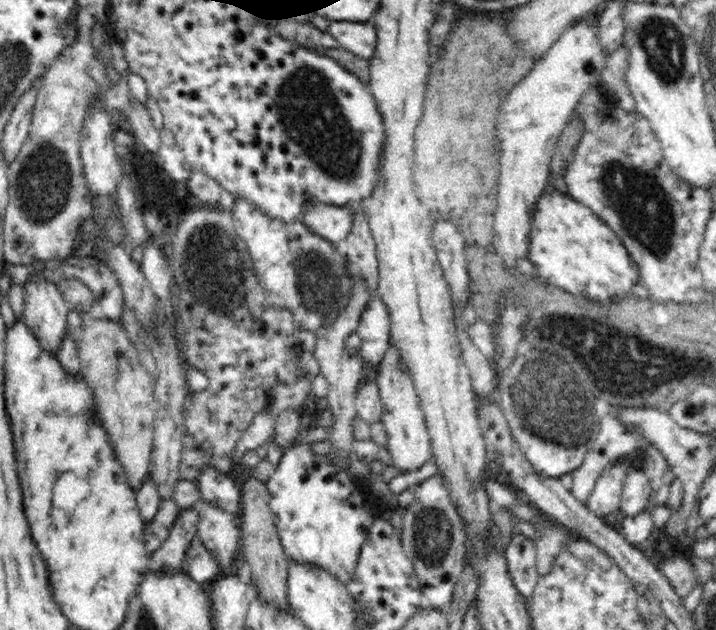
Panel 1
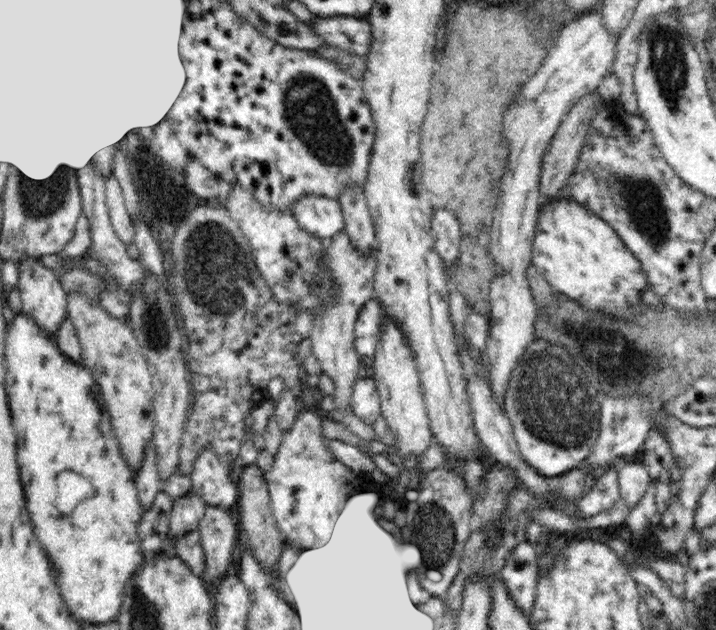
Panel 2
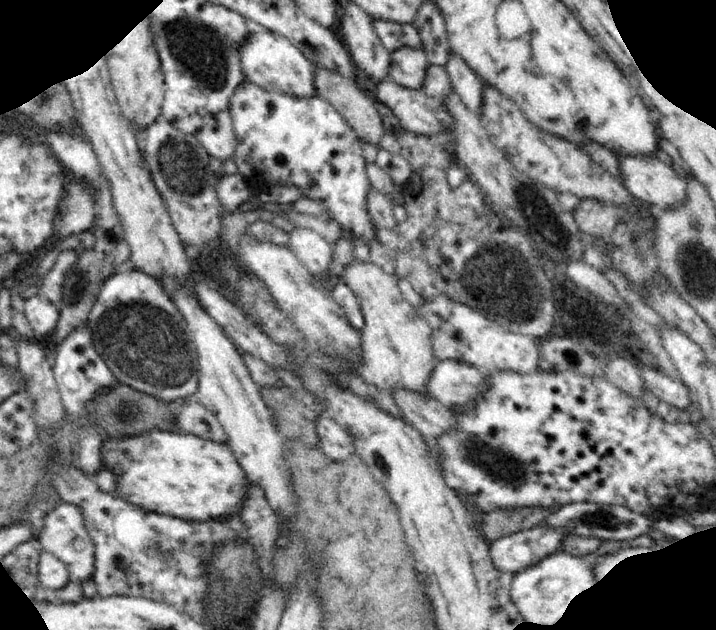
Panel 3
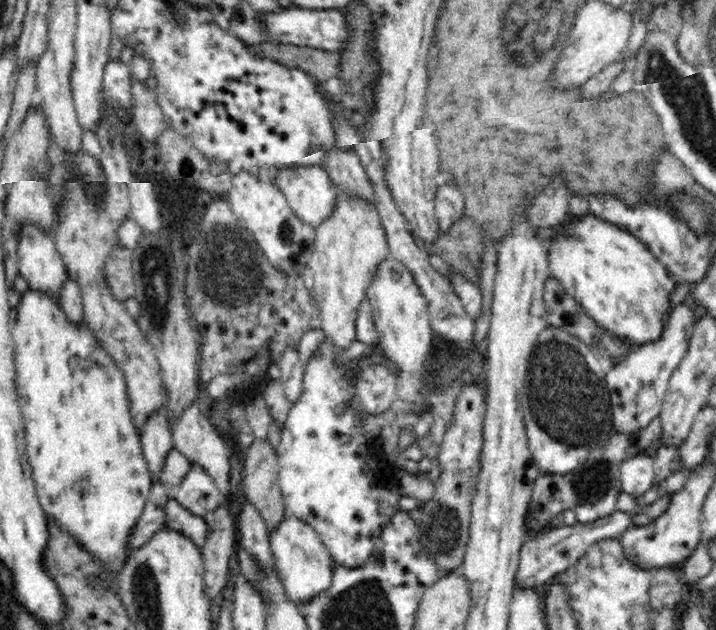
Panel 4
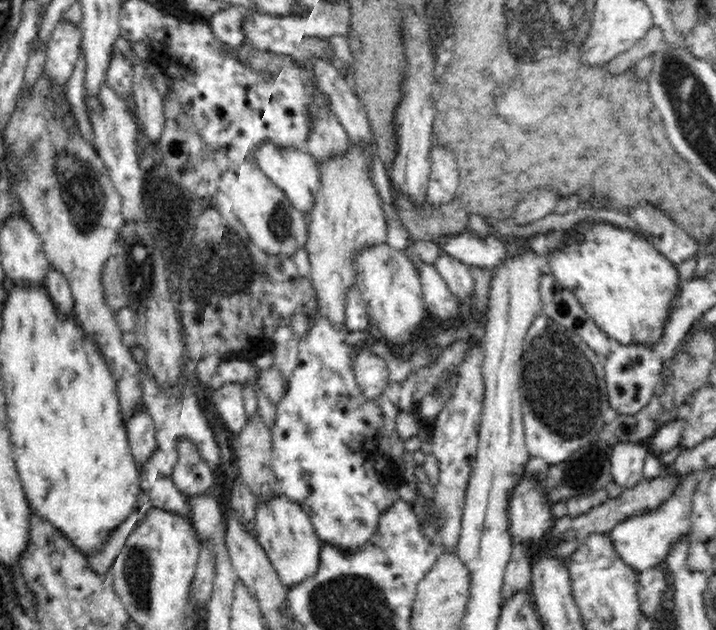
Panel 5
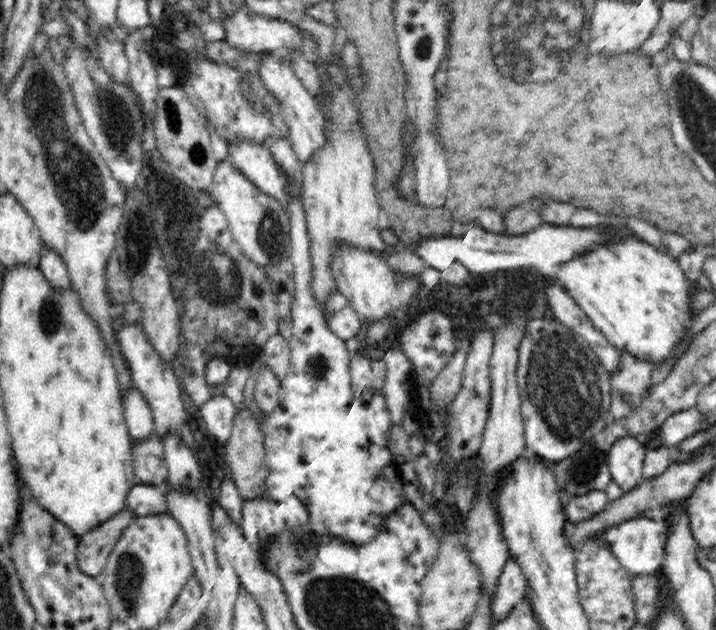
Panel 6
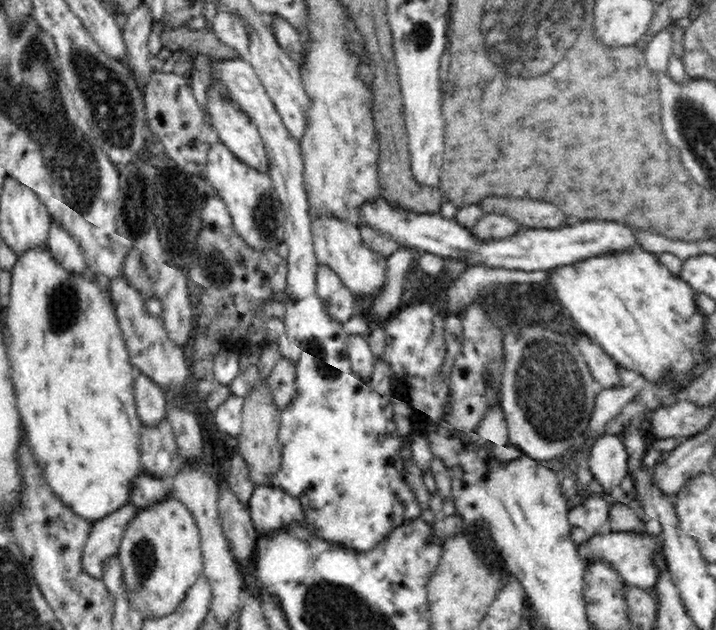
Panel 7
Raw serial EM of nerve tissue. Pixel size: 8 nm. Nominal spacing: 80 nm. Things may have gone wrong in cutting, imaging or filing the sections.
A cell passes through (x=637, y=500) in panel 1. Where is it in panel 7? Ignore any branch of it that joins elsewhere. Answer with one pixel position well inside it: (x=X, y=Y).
(x=609, y=459)

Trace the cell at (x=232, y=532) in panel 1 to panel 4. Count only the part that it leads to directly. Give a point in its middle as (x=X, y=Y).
(x=220, y=547)

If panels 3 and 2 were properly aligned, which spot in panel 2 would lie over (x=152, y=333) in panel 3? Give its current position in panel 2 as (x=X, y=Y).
(x=544, y=405)

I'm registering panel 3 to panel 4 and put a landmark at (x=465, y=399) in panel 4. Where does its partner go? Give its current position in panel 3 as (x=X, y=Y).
(x=230, y=292)

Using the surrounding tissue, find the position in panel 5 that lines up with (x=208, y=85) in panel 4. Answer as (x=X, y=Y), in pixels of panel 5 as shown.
(x=214, y=93)

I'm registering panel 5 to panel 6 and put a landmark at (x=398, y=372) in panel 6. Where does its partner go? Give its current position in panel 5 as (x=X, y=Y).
(x=396, y=369)

